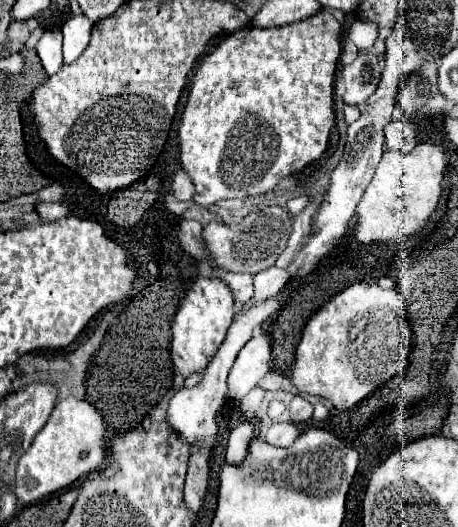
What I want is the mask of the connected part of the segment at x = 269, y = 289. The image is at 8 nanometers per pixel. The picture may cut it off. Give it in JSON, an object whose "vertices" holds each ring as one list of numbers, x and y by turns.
{"vertices":[[272,266,268,270,264,270,260,276,254,276,254,298,256,300,264,300,268,296,274,296,288,280,288,272]]}

